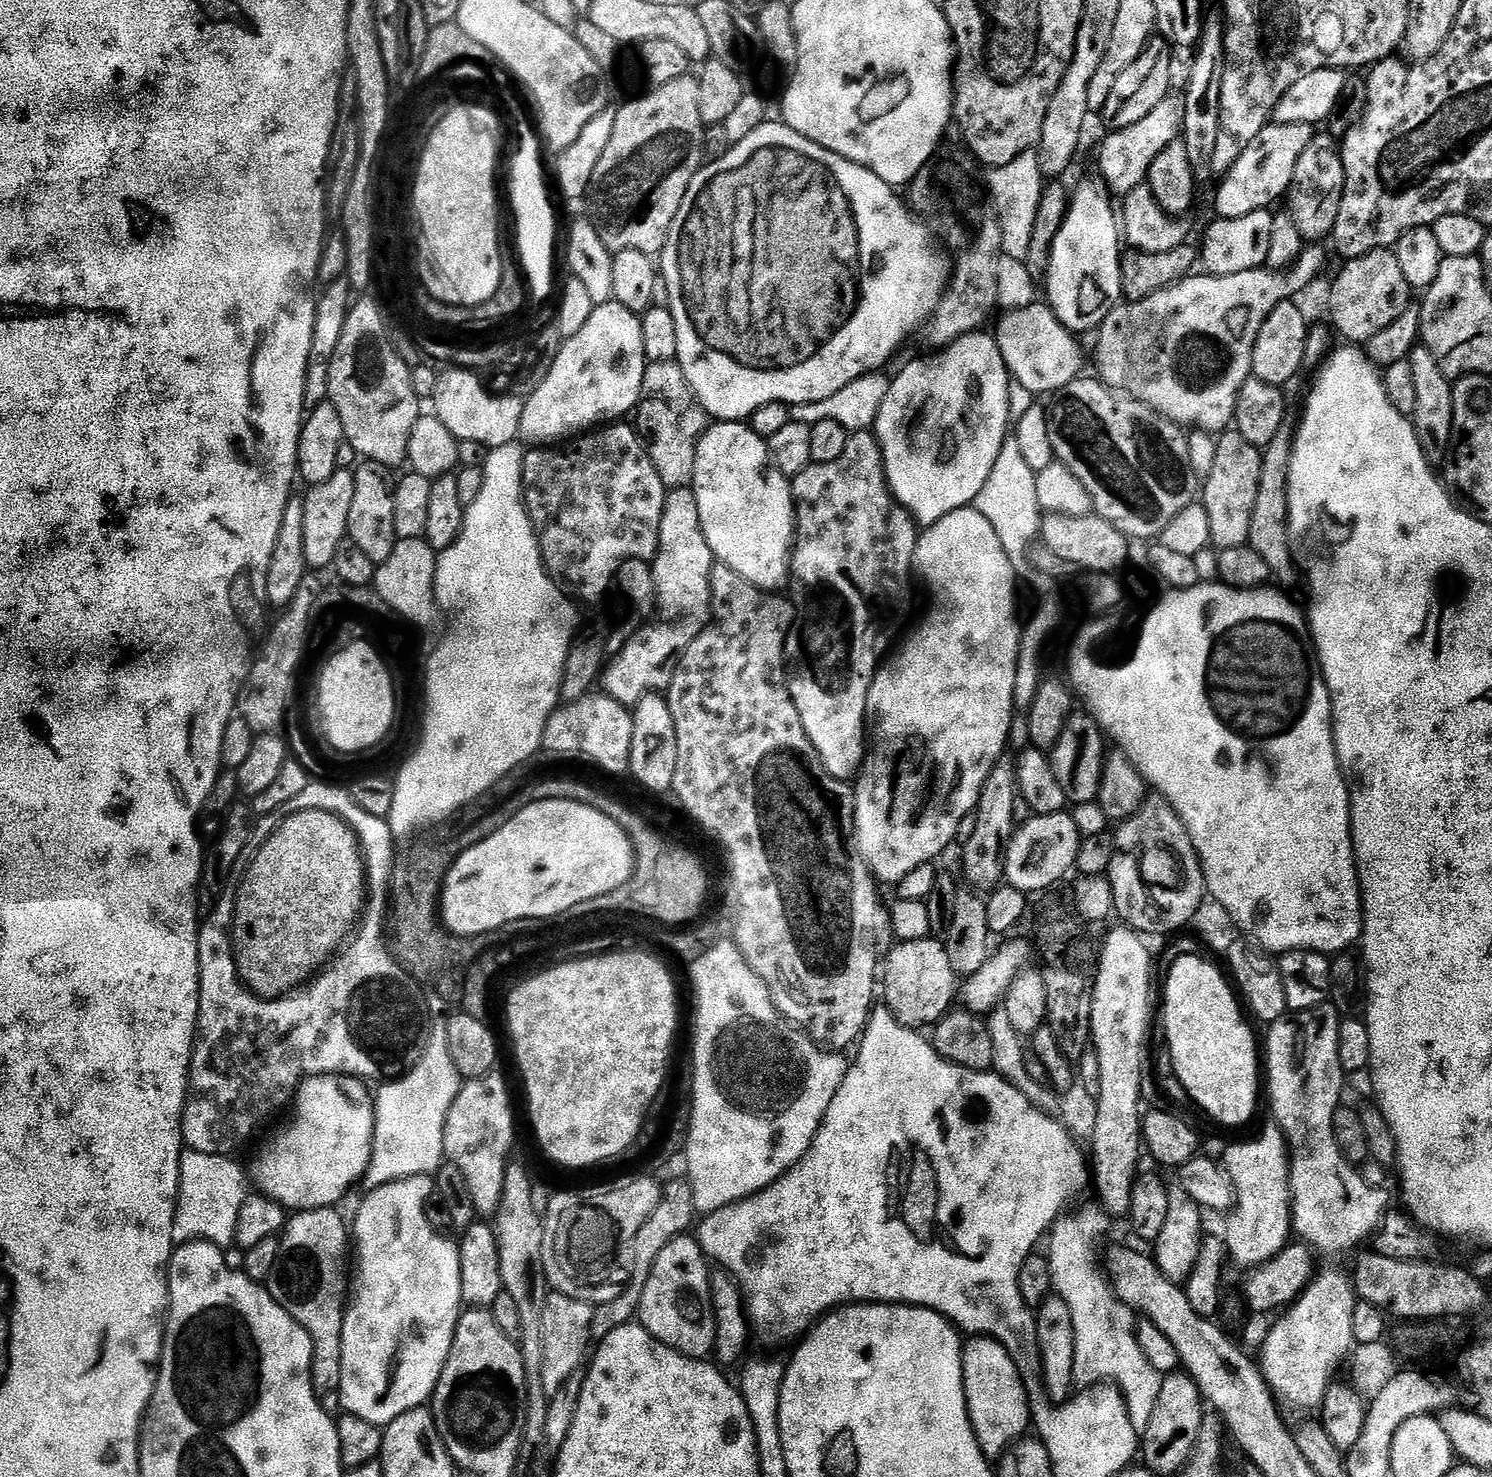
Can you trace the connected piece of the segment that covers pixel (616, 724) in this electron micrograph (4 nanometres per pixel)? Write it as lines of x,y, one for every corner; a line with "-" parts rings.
589,694
557,707
544,731
543,751
556,756
585,756
604,772
628,772
630,746
634,738
632,712
607,694

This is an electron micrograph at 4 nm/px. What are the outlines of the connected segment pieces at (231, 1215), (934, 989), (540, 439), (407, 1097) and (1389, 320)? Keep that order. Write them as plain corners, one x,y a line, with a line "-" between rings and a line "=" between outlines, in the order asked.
191,1150
180,1153
180,1197
176,1199
173,1245
206,1240
224,1250
235,1241
238,1210
242,1210
242,1202
250,1195
250,1180
245,1169
243,1172
234,1161
=
933,938
897,943
888,953
882,964
883,1003
902,1026
928,1030
948,1015
958,996
958,977
947,954
945,941
=
615,302
595,305
590,322
563,343
559,345
554,366
550,366
550,374
546,374
546,382
524,400
519,439
525,445
559,445
577,434
587,433
593,426
627,417
624,415
627,412
629,415
640,402
649,361
637,313
=
443,1026
433,1027
428,1037
428,1046
424,1049
424,1057
401,1080
390,1080
379,1085
380,1093
374,1096
376,1106
376,1125
374,1126
374,1142
372,1143
372,1160
368,1164
366,1180
369,1185
379,1186
395,1180
405,1180
411,1176
432,1176
440,1171
444,1159
444,1127
446,1114
460,1092
462,1077
454,1066
454,1058
450,1058
450,1050
446,1042
446,1030
=
1379,248
1347,261
1328,292
1328,316
1335,335
1352,346
1368,345
1372,338
1398,321
1413,303
1414,289
1406,282
1392,248

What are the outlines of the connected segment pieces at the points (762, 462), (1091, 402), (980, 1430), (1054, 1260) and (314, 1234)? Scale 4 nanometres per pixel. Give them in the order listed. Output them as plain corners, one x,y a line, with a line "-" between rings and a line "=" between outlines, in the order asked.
716,422
704,432
704,437
698,442
698,454
694,458
694,482
691,486
692,492
698,498
698,518
702,522
702,534
710,546
713,557
719,563
730,566
734,574
742,574
746,582
765,590
776,590
785,583
790,572
790,553
794,543
796,531
796,509
792,502
792,485
789,477
783,476
776,469
775,464
770,462
766,440
758,435
751,426
744,422
=
1084,379
1071,380
1060,389
1058,396
1061,400
1048,412
1050,442
1058,453
1059,463
1066,465
1070,474
1086,486
1095,515
1113,524
1123,536
1133,541
1151,541
1159,537
1160,532
1170,526
1170,521
1180,511
1186,510
1186,506
1193,504
1198,496
1198,480
1196,484
1196,476
1192,473
1192,452
1184,437
1187,436
1185,429
1142,402
1112,391
1099,379
=
972,1336
962,1348
962,1374
964,1375
964,1393
966,1394
966,1406
968,1417
972,1423
972,1429
976,1440
985,1456
999,1458
1004,1451
1016,1443
1029,1431
1032,1411
1028,1408
1028,1395
1024,1389
1022,1378
1018,1374
1018,1366
1014,1366
1014,1358
997,1340
990,1336
=
1092,1204
1061,1215
1047,1233
1046,1255
1050,1262
1052,1291
1070,1306
1070,1319
1074,1321
1075,1387
1091,1389
1105,1382
1115,1384
1127,1398
1134,1430
1143,1434
1146,1426
1150,1426
1154,1406
1158,1406
1162,1375
1150,1364
1139,1345
1137,1313
1117,1298
1098,1263
1098,1256
1096,1260
1096,1248
1092,1243
1107,1230
1110,1217
1103,1208
=
335,1207
331,1208
312,1208
309,1212
297,1211
296,1216
287,1221
284,1225
282,1235
279,1237
280,1249
278,1250
278,1262
274,1262
274,1270
270,1270
266,1287
268,1292
274,1298
274,1302
278,1302
278,1306
282,1306
282,1310
286,1310
286,1314
290,1314
290,1318
294,1318
302,1326
302,1330
306,1330
306,1334
310,1334
312,1339
312,1385
317,1396
327,1398
328,1395
339,1393
340,1383
342,1382
342,1326
344,1325
344,1309
346,1307
346,1297
350,1292
350,1228
344,1225
342,1217
336,1213

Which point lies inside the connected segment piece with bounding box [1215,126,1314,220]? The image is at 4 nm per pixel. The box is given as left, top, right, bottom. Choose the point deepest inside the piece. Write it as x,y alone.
1264,173

